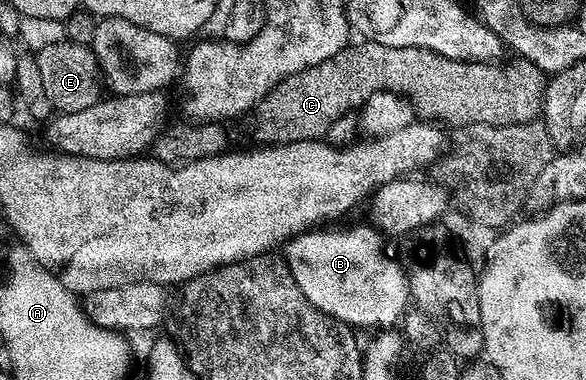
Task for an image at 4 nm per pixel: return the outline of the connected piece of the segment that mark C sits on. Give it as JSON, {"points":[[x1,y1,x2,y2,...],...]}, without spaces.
{"points":[[369,40,360,44,356,48,347,46,324,63,285,77,256,107,255,115,259,116,262,128,286,128,286,138,293,142,315,141,325,137,336,120,361,109,367,100,382,90,409,98,419,119,445,125,503,126,532,122,543,113,544,73,540,67,525,60,510,62,501,70,501,65,493,62,456,61,431,49,389,48]]}

